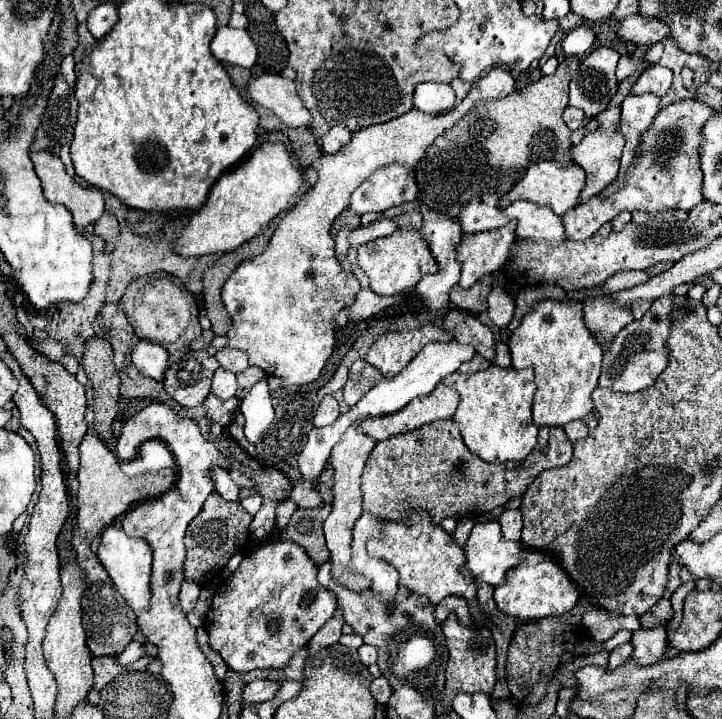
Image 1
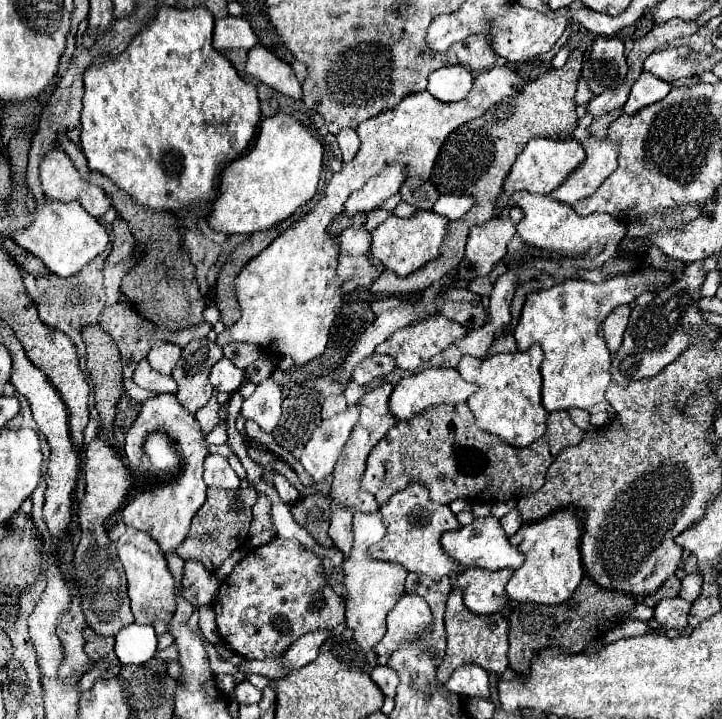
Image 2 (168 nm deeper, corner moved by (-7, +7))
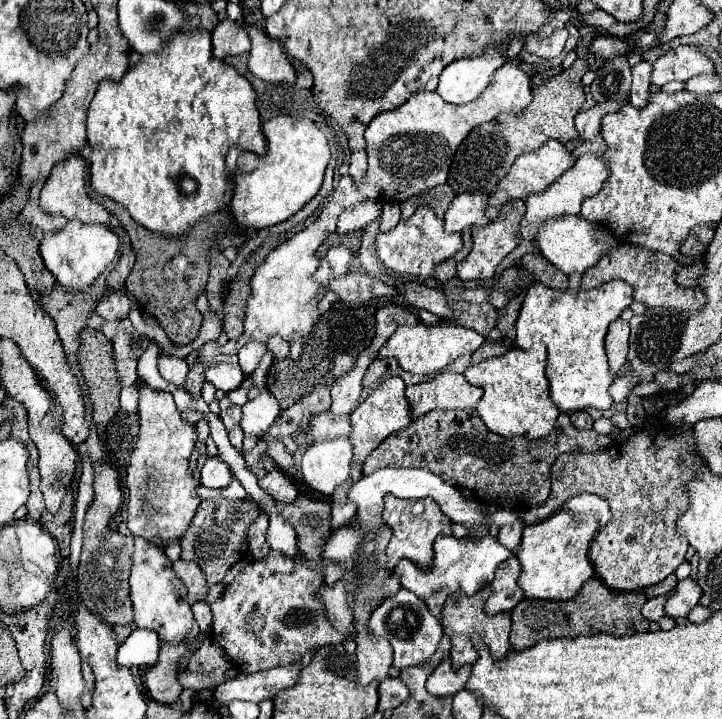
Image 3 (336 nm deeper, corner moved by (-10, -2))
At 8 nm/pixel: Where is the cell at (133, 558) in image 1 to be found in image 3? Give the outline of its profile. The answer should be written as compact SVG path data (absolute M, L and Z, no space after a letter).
M136 536L136 550L130 574L130 598L134 604L134 624L138 628L150 628L158 632L162 642L182 644L192 630L192 608L186 598L186 586L174 574L168 556L152 542Z

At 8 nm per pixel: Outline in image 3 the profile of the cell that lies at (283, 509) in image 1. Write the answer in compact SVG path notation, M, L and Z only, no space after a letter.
M278 468L274 472L268 472L264 478L260 478L258 484L274 500L280 500L280 502L294 502L296 494L298 494L294 482L282 470L278 470Z

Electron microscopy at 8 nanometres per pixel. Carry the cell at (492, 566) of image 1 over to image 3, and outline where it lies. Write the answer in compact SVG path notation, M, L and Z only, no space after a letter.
M438 536L434 542L434 560L428 570L416 566L410 560L400 560L398 566L394 568L394 574L400 578L400 584L426 600L428 596L446 590L448 594L454 594L456 590L462 594L474 594L478 592L484 584L488 584L494 578L494 570L500 562L504 562L512 552L504 548L496 538L484 536L478 542L470 540L456 540L454 536Z

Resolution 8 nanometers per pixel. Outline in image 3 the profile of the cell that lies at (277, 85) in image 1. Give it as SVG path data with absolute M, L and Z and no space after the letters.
M246 26L246 32L252 40L248 70L266 82L294 82L296 72L284 52L282 42L266 36L254 26Z

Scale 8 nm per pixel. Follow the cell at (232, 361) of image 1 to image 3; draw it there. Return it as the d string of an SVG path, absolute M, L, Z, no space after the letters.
M248 342L246 346L242 346L240 352L238 352L242 372L252 374L258 368L260 358L264 356L264 352L266 352L266 344L262 344L262 342Z

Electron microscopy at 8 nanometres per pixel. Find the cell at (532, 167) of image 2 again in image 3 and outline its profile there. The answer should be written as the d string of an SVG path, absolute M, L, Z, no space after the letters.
M548 140L546 144L542 144L540 148L522 154L514 160L512 168L508 170L508 174L500 180L500 184L496 186L496 190L490 194L488 198L488 208L486 208L486 216L488 220L494 220L500 212L500 206L508 200L508 198L526 198L528 194L534 192L542 192L546 190L552 182L556 182L568 168L572 168L574 164L574 156L566 150L564 144L560 144L558 140Z

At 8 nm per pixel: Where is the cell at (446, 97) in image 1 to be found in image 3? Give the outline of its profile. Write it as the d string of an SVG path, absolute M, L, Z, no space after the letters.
M486 44L480 56L450 62L440 74L436 92L450 104L476 100L490 84L492 74L506 62L506 50L508 44Z

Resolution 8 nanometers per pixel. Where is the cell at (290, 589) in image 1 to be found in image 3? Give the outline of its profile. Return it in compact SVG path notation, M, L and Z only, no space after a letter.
M270 552L264 560L248 564L212 608L212 638L226 652L240 672L258 672L288 666L308 650L338 644L346 638L326 620L326 612L316 596L324 574L296 564L280 552Z

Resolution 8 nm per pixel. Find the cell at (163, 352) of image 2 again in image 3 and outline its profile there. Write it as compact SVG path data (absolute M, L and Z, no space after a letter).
M162 356L160 362L158 362L158 370L176 388L184 388L186 386L188 364L186 364L184 358L178 358L178 356Z

